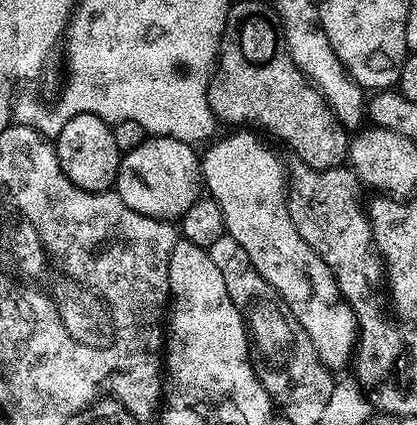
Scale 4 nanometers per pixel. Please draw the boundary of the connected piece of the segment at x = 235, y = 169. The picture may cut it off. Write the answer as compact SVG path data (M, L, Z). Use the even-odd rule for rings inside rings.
M232 132L229 138L221 142L213 141L207 147L209 150L202 154L200 172L203 185L218 208L222 208L225 231L231 238L238 240L242 248L246 248L246 256L250 256L256 271L278 291L280 299L288 305L290 312L294 312L298 324L306 328L306 336L310 336L324 367L333 372L344 370L347 366L349 369L358 347L356 313L340 295L328 265L321 260L318 252L314 252L314 248L310 248L310 244L306 244L306 240L302 240L302 236L298 236L298 228L294 228L294 220L290 220L285 163L279 162L275 152L267 150L255 136L252 132Z

